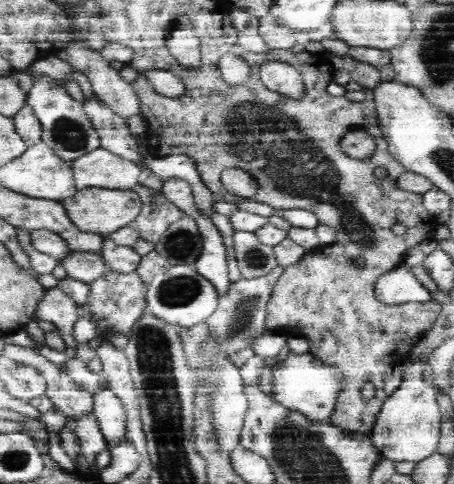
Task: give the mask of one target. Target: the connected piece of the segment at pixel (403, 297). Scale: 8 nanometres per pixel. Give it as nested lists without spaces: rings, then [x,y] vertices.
[[[407,265],[395,267],[373,285],[375,296],[383,303],[427,302],[432,298],[432,293],[422,286]]]

